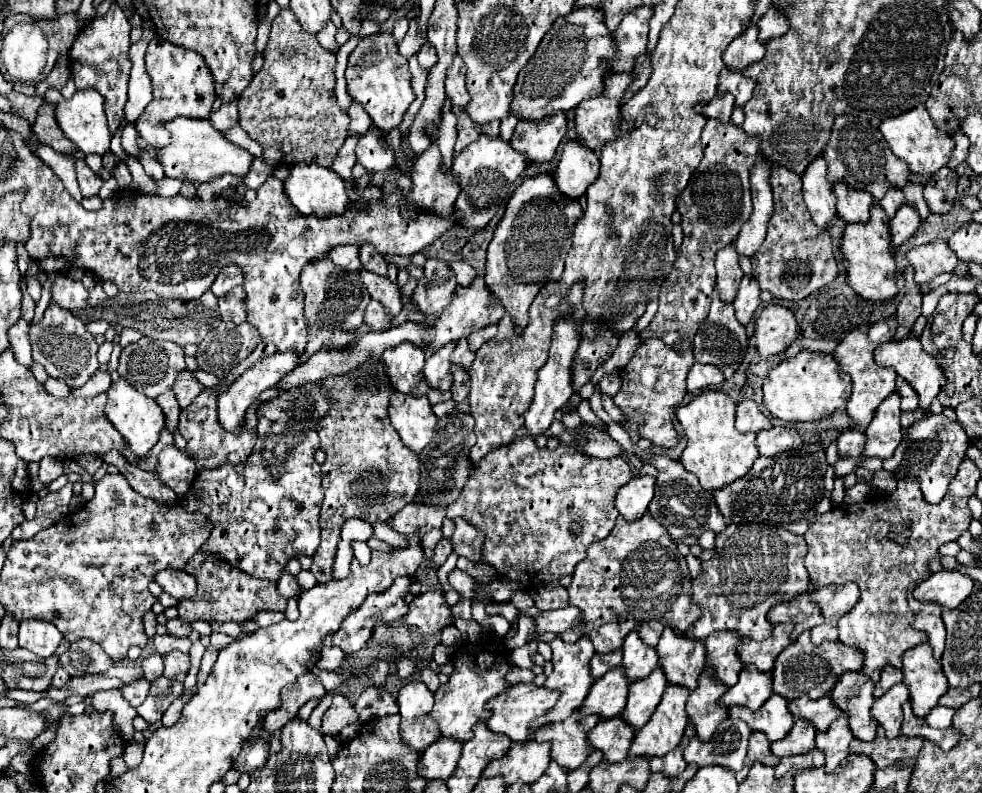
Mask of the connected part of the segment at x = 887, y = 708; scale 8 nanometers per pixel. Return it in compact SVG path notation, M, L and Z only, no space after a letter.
M894 684L890 692L886 692L882 698L878 698L872 706L872 716L878 722L878 726L884 728L884 734L888 740L900 736L900 724L902 724L902 704L908 700L908 688L906 684Z

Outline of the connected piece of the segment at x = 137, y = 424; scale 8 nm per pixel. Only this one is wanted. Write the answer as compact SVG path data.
M118 380L114 382L108 392L106 392L108 400L106 400L106 418L112 422L112 426L122 434L122 438L128 442L128 448L138 456L146 456L150 452L150 448L158 442L160 430L164 428L164 414L158 408L158 404L150 398L146 398L144 394L136 392L130 384L126 384L126 380Z

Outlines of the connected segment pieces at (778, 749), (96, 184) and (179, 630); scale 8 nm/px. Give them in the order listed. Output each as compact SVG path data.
M796 720L792 730L786 734L786 738L772 742L770 750L778 758L806 754L806 752L814 750L814 736L816 736L816 730L808 720Z
M76 160L76 178L78 178L78 186L84 198L96 196L100 186L102 186L102 178L98 178L84 160Z
M174 618L174 620L166 622L166 630L168 630L168 634L182 638L182 636L188 636L192 632L192 626L188 622L182 622L180 618Z

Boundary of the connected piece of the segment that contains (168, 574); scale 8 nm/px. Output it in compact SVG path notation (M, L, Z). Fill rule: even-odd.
M162 570L158 572L158 576L154 576L154 582L164 590L168 592L170 596L178 598L178 600L184 600L184 598L194 598L194 592L196 592L196 580L194 576L186 574L184 570L178 572L178 570Z

